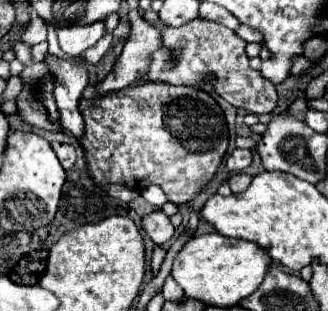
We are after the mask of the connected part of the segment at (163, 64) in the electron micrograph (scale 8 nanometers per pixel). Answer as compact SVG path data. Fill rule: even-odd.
M196 17L182 27L164 29L162 41L164 41L164 49L160 49L152 55L152 65L150 65L144 81L200 87L200 85L204 85L204 77L210 73L216 77L216 83L212 85L212 89L220 97L224 97L228 103L232 103L234 107L246 109L256 115L272 113L272 109L276 107L274 85L268 79L262 79L260 71L250 69L248 55L244 51L246 41L240 39L232 29L222 27L220 23L212 23L208 19ZM166 47L172 53L166 53Z

